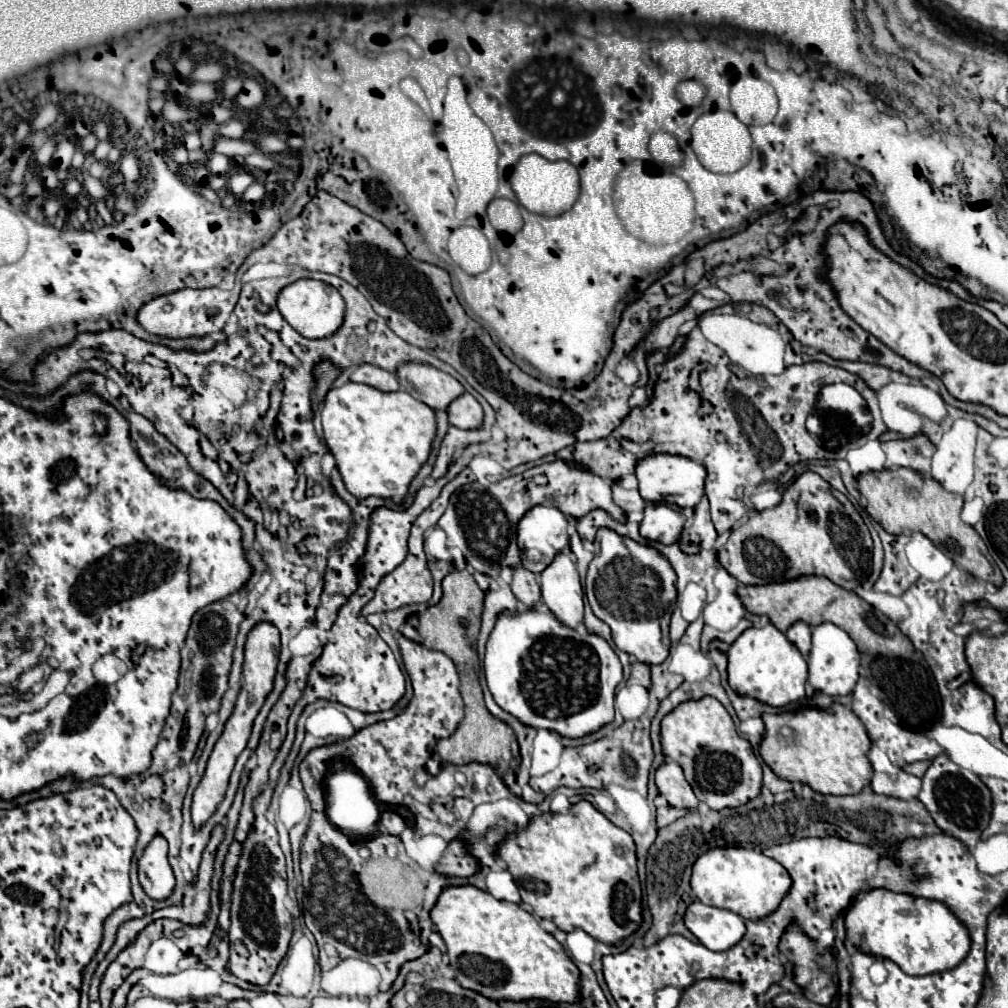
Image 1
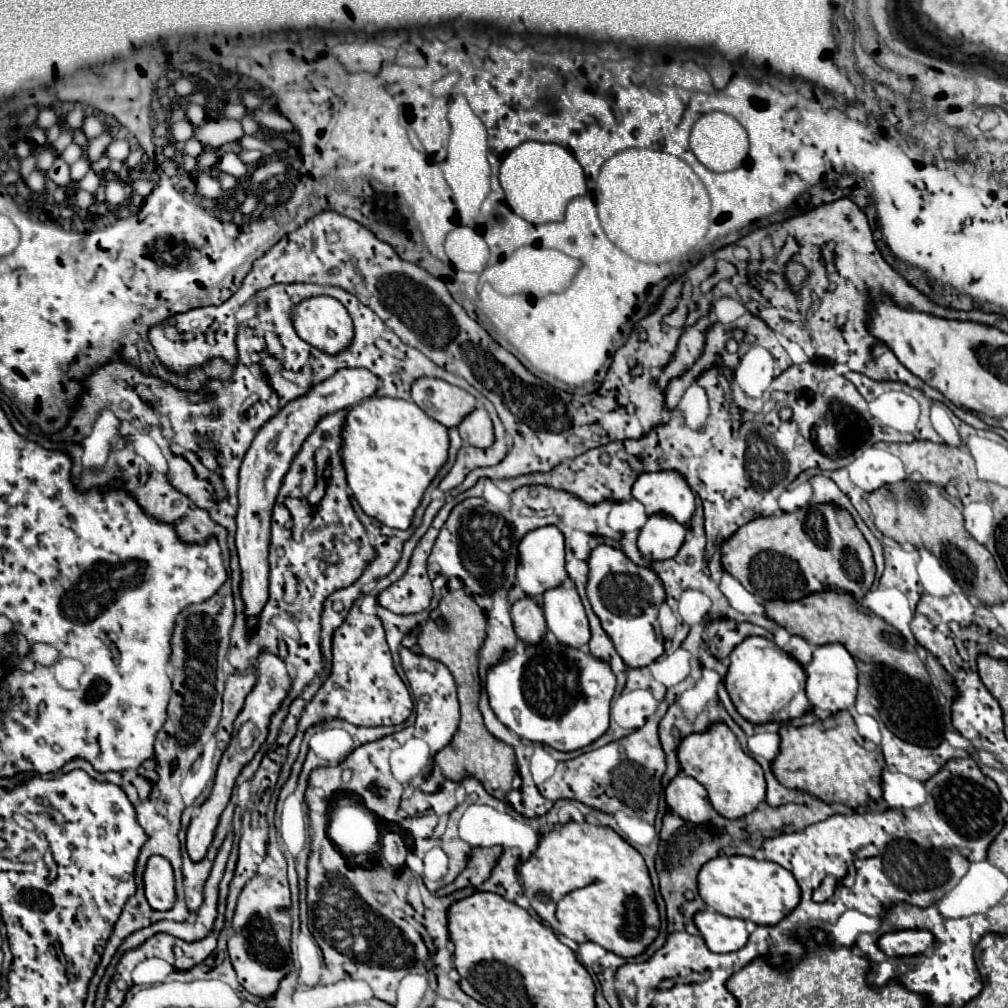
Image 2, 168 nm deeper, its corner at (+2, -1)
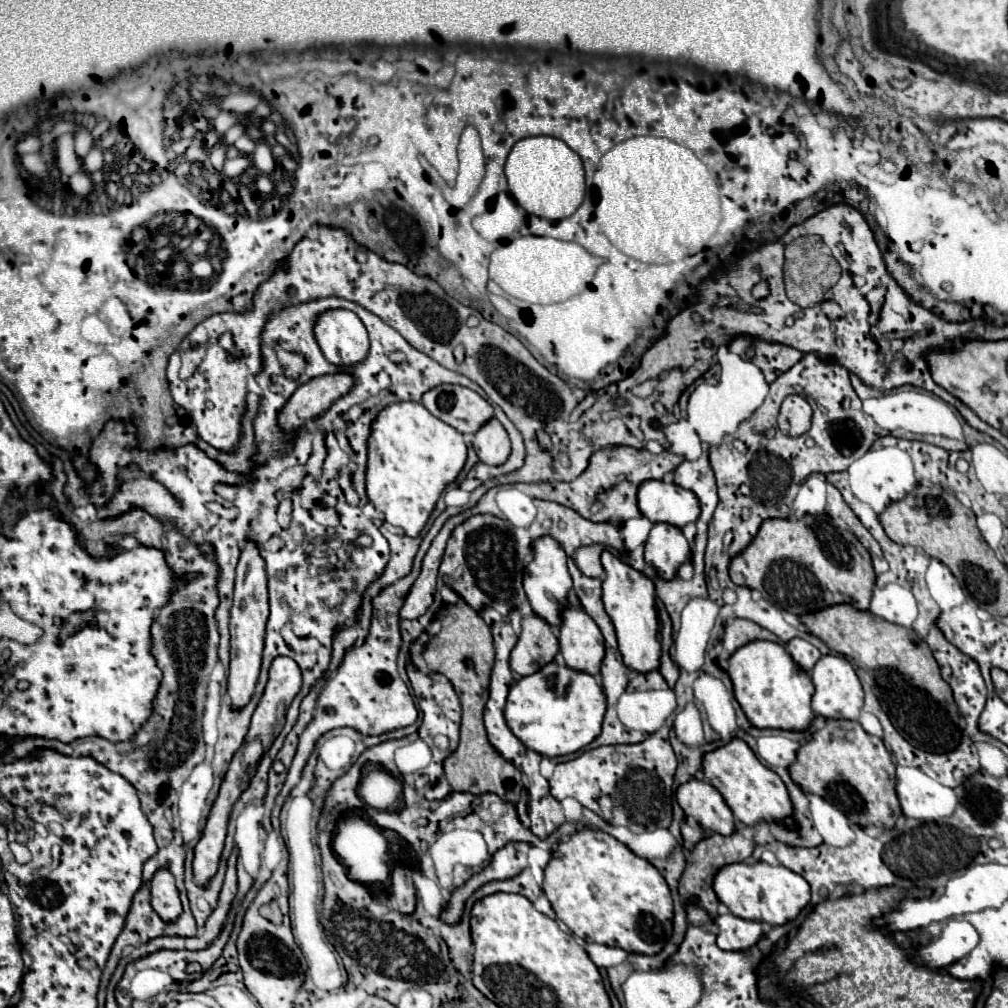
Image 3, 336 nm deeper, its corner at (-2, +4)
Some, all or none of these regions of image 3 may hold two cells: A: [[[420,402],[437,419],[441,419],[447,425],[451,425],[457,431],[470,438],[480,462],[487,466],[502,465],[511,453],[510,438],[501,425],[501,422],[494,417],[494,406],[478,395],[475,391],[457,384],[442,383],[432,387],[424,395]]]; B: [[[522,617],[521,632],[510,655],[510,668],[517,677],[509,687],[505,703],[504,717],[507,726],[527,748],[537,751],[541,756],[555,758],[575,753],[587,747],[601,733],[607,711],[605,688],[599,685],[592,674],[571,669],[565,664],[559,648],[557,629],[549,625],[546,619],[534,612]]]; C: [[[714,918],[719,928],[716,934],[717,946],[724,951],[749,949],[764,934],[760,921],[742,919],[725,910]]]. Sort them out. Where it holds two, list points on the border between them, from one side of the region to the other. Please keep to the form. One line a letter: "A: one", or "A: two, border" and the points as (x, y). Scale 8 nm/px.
A: two, border (493, 416), (481, 426), (469, 437)
B: two, border (559, 652), (550, 661), (532, 673), (517, 676)
C: one

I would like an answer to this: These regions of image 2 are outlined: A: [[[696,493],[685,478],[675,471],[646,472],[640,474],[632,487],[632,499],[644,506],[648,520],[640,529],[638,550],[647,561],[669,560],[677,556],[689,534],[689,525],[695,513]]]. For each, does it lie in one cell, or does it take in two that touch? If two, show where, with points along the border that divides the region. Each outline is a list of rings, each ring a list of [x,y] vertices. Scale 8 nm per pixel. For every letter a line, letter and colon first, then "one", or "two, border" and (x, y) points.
A: two, border (648, 516), (655, 513), (669, 515), (687, 527)

